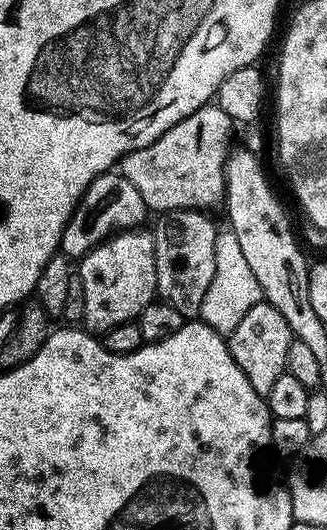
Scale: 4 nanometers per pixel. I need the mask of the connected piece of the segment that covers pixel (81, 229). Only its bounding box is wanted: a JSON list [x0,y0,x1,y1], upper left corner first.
[61,170,148,258]

